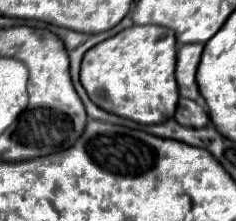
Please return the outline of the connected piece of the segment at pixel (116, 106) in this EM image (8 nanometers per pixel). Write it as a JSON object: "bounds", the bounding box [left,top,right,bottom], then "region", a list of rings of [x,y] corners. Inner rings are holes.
{"bounds":[81,25,177,125],"region":[[[133,25],[101,41],[83,55],[81,85],[89,99],[105,111],[133,119],[143,125],[161,123],[173,117],[177,109],[175,83],[177,41],[171,29],[159,25]]]}

